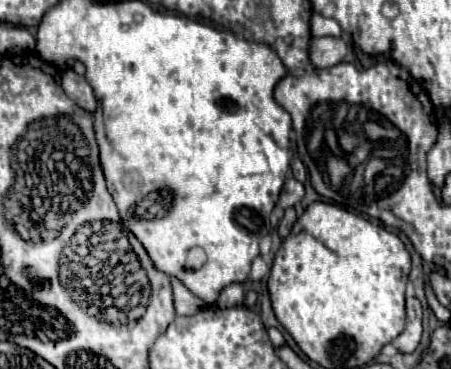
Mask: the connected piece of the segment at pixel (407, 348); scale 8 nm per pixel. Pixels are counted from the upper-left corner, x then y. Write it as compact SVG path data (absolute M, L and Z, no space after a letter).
M407 297L407 325L405 331L393 339L393 345L401 351L401 353L411 353L417 349L419 341L421 341L421 303L417 297Z

